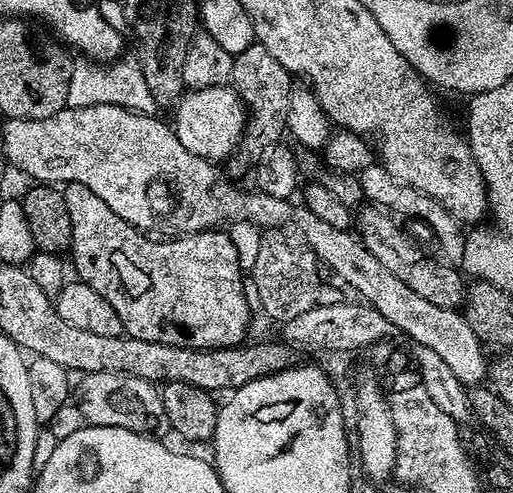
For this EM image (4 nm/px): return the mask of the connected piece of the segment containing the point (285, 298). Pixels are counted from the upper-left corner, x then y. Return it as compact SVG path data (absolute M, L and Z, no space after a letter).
M280 231L267 232L262 235L259 253L254 268L249 272L253 288L262 310L277 324L301 316L317 304L318 288L321 279L317 268L319 261L315 254L300 248L281 238Z

